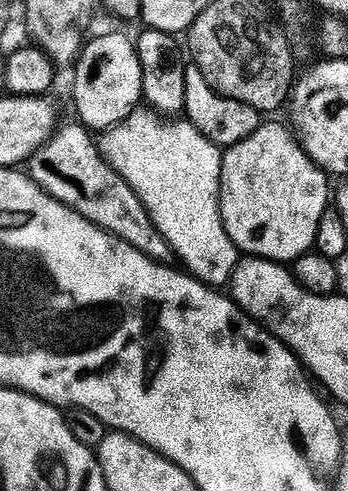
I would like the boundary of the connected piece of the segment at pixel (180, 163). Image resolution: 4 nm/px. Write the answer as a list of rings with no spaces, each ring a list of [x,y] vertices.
[[[133,112],[122,124],[101,133],[102,156],[144,202],[144,210],[148,210],[156,230],[164,234],[171,253],[182,259],[181,267],[211,288],[225,289],[240,253],[222,221],[223,149],[208,142],[185,119],[163,122],[144,112]]]

